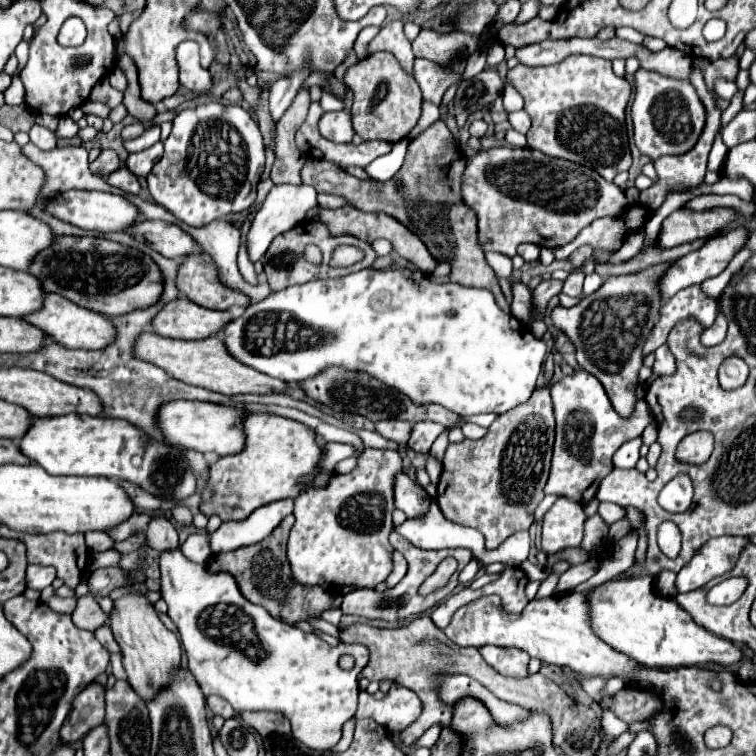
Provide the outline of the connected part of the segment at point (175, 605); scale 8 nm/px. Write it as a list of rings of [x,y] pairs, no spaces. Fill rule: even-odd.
[[[179,548],[161,552],[159,566],[161,566],[161,596],[163,596],[163,600],[165,600],[167,606],[169,606],[169,612],[167,612],[167,614],[169,614],[169,618],[175,622],[175,626],[179,628],[181,644],[183,644],[185,654],[187,654],[187,660],[189,660],[187,666],[189,666],[189,670],[193,672],[193,676],[197,678],[197,684],[199,684],[199,688],[203,690],[203,694],[205,694],[205,696],[215,694],[215,696],[225,698],[225,700],[235,708],[235,712],[239,712],[239,710],[275,710],[275,712],[281,712],[281,714],[285,714],[285,716],[291,720],[293,736],[299,738],[299,742],[303,742],[307,748],[311,748],[311,750],[329,750],[329,748],[333,748],[333,746],[339,742],[339,738],[341,738],[341,726],[343,726],[349,718],[353,718],[353,714],[355,714],[357,694],[359,694],[357,678],[359,678],[359,672],[361,672],[361,670],[367,666],[367,662],[369,662],[369,650],[367,650],[367,646],[363,646],[363,644],[345,644],[345,642],[339,642],[337,646],[329,646],[327,642],[323,642],[321,638],[317,638],[317,636],[311,634],[311,632],[303,632],[303,630],[299,630],[297,626],[289,626],[289,624],[283,622],[283,620],[271,618],[271,614],[267,614],[267,610],[263,610],[261,606],[255,606],[255,604],[247,602],[247,600],[241,596],[241,592],[239,592],[239,588],[237,588],[237,584],[235,584],[235,578],[231,578],[231,574],[227,574],[227,572],[223,572],[223,574],[211,574],[203,564],[195,564],[195,562],[187,560],[187,558],[181,554]],[[341,654],[351,654],[351,656],[355,658],[355,668],[353,668],[353,670],[341,670],[341,668],[339,668],[337,660],[339,660]]]

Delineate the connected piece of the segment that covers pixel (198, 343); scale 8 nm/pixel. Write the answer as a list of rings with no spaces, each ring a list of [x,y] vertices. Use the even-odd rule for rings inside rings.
[[[143,332],[135,344],[133,344],[133,354],[139,360],[151,362],[165,370],[171,378],[181,380],[191,386],[199,386],[211,392],[219,394],[267,394],[267,392],[281,392],[285,384],[277,378],[271,378],[267,374],[259,374],[257,370],[249,370],[241,362],[235,362],[235,358],[229,358],[227,350],[223,350],[223,342],[219,336],[203,338],[203,340],[171,340],[157,336],[153,332]]]

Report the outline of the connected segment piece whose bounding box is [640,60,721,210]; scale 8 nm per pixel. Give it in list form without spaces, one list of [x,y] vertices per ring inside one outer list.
[[[693,60],[693,62],[691,62],[691,84],[695,86],[695,90],[697,90],[697,94],[699,94],[699,98],[701,98],[701,102],[703,102],[703,106],[705,106],[705,112],[707,112],[705,128],[703,128],[701,136],[699,136],[699,140],[697,140],[697,144],[695,144],[691,150],[687,150],[685,154],[679,154],[679,156],[662,156],[654,162],[655,170],[657,174],[659,174],[659,182],[640,193],[640,203],[651,210],[656,210],[661,206],[667,192],[671,192],[671,190],[687,190],[687,188],[693,188],[693,186],[697,186],[699,182],[704,181],[708,156],[713,146],[713,140],[715,140],[715,136],[717,136],[717,132],[719,132],[719,128],[721,128],[721,108],[719,108],[717,102],[715,102],[715,100],[717,100],[717,94],[711,94],[711,90],[709,90],[707,84],[705,84],[703,72],[697,70],[697,68],[699,68],[699,62]]]

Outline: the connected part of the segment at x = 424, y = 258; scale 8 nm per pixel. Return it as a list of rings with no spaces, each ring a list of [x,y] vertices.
[[[353,206],[335,208],[335,210],[331,210],[331,234],[341,234],[341,236],[343,234],[363,234],[363,240],[369,240],[369,242],[385,238],[391,242],[393,250],[401,258],[413,262],[424,273],[431,273],[438,266],[438,262],[429,254],[427,247],[418,236],[415,236],[401,222],[397,222],[395,218],[383,212],[361,212],[361,210],[355,210]]]

